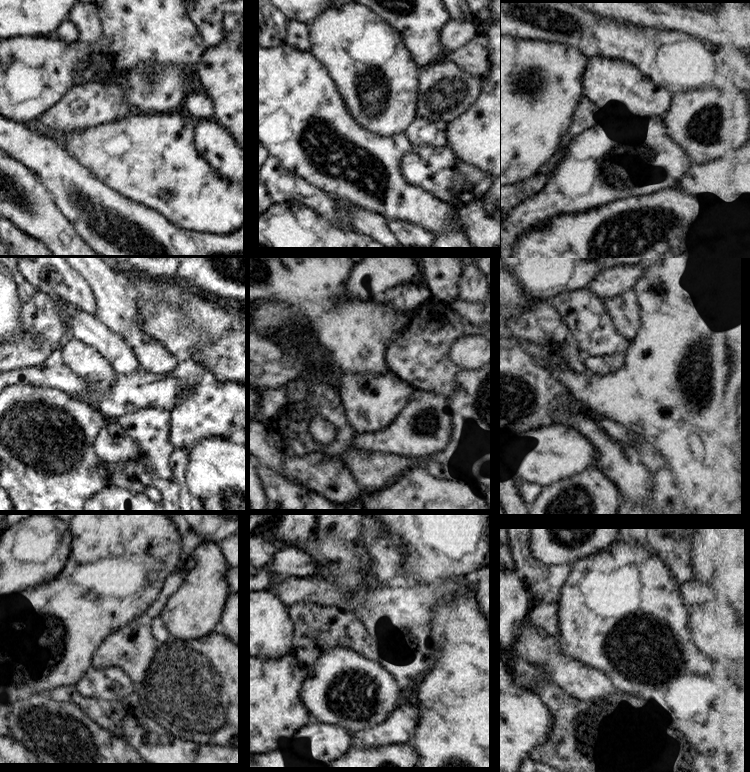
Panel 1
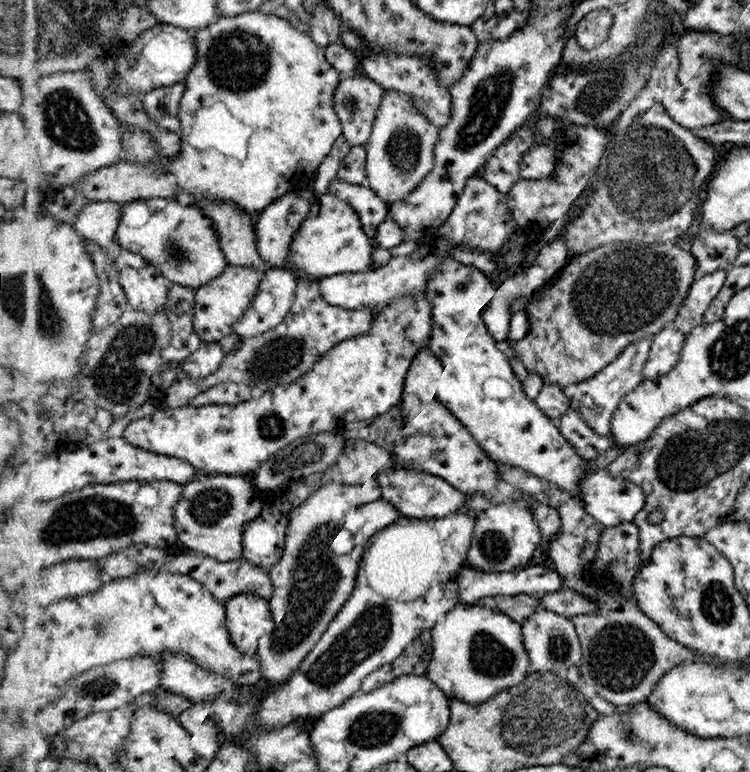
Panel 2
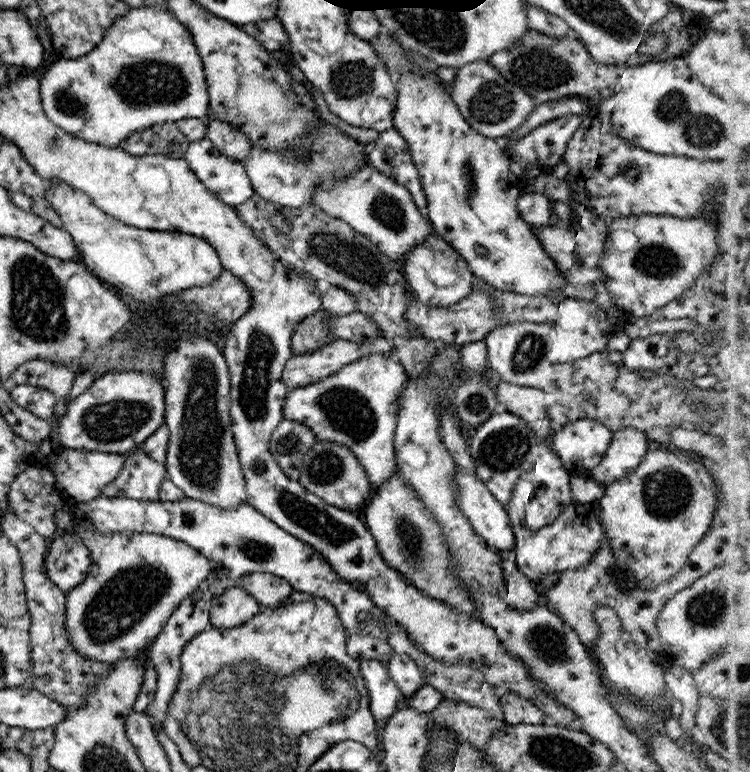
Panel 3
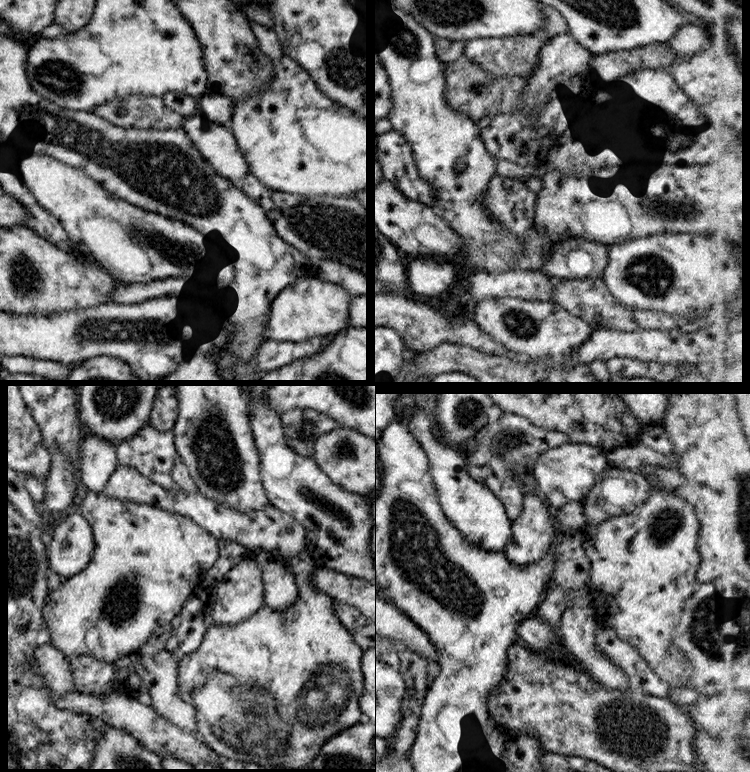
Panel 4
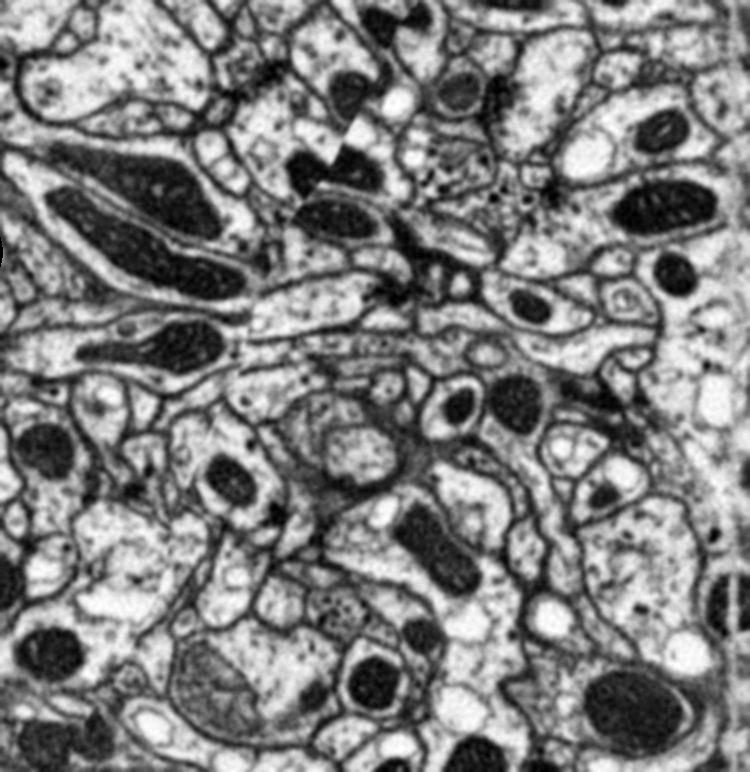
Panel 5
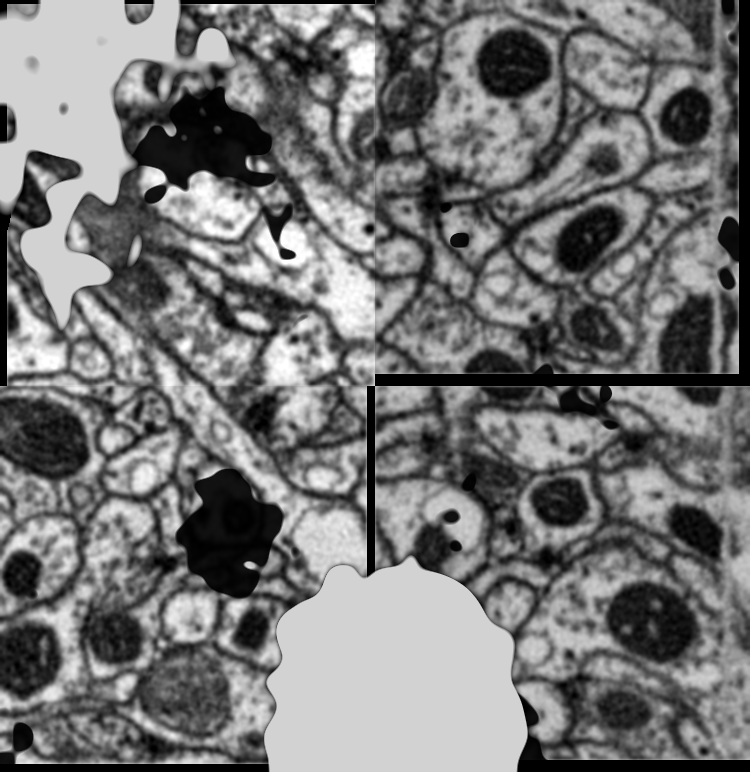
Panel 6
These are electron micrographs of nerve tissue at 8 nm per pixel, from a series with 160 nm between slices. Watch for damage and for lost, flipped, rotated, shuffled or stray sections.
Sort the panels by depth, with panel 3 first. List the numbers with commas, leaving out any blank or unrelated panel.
3, 4, 5, 1, 6, 2

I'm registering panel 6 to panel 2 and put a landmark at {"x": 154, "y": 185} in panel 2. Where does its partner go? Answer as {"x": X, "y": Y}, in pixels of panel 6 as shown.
{"x": 593, "y": 184}

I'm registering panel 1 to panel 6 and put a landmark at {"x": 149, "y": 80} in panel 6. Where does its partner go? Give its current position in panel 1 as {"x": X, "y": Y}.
{"x": 135, "y": 74}

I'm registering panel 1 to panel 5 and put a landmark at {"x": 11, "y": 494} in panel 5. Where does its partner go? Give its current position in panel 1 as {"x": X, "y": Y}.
{"x": 11, "y": 476}

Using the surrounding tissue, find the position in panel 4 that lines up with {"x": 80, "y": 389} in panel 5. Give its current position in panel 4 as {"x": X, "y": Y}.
{"x": 77, "y": 370}

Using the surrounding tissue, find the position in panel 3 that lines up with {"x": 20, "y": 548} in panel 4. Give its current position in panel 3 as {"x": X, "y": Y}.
{"x": 8, "y": 564}

